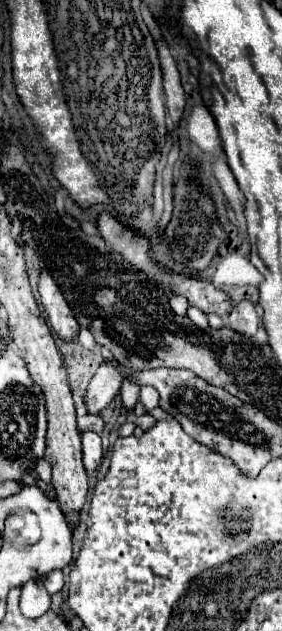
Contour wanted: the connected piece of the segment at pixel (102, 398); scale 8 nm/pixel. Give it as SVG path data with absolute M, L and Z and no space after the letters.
M102 363L96 375L92 377L92 383L88 385L84 397L84 405L88 413L96 415L102 409L106 409L106 405L118 395L120 383L122 383L122 375L110 363Z

